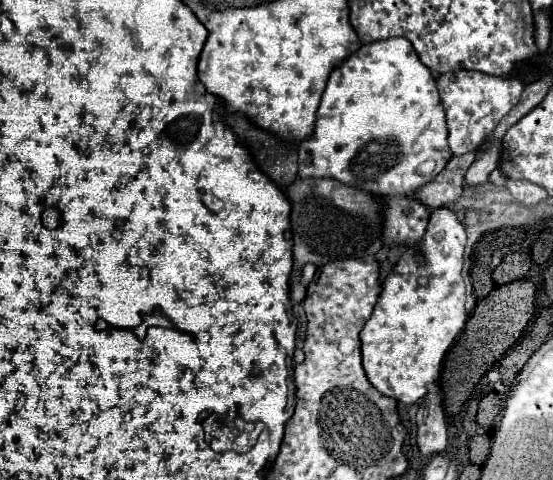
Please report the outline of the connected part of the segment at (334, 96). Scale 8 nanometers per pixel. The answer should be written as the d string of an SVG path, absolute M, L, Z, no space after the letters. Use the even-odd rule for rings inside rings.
M392 37L362 45L332 71L316 117L314 135L298 145L298 177L328 177L344 185L360 185L366 191L392 197L392 205L388 205L388 243L416 245L426 231L430 211L428 207L420 207L420 203L412 203L408 195L434 179L452 157L452 151L446 141L448 127L436 81L420 61L412 43L406 37Z

